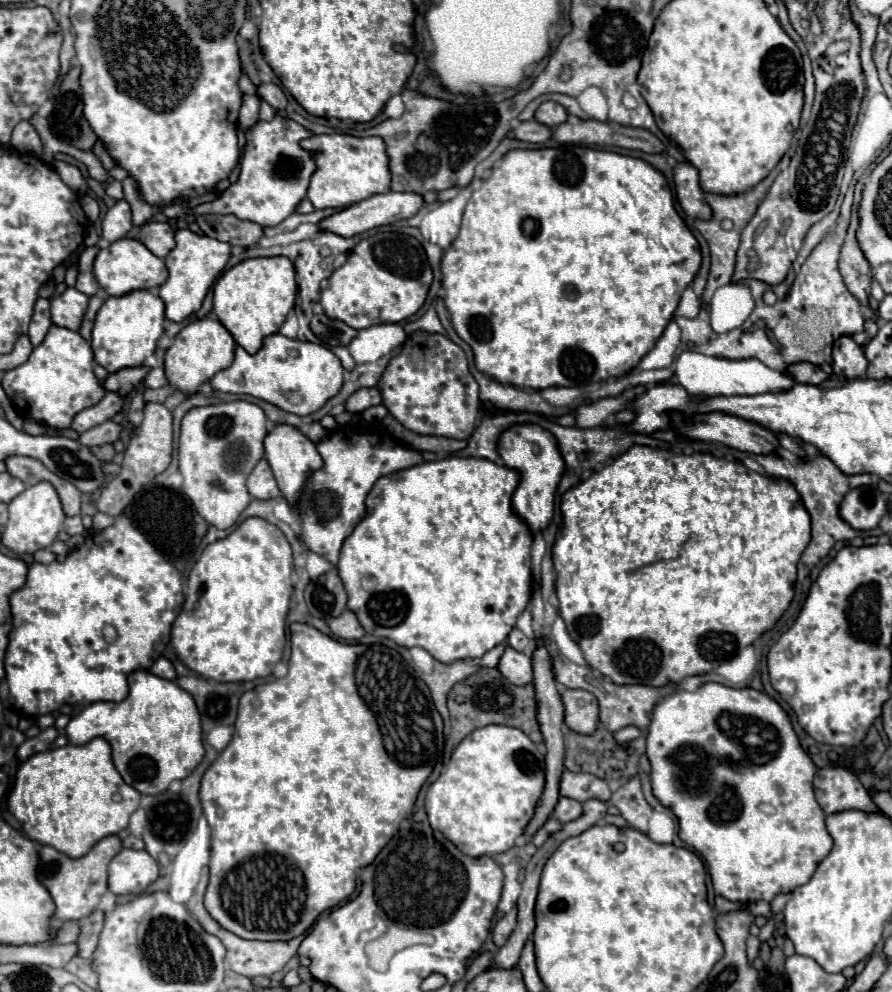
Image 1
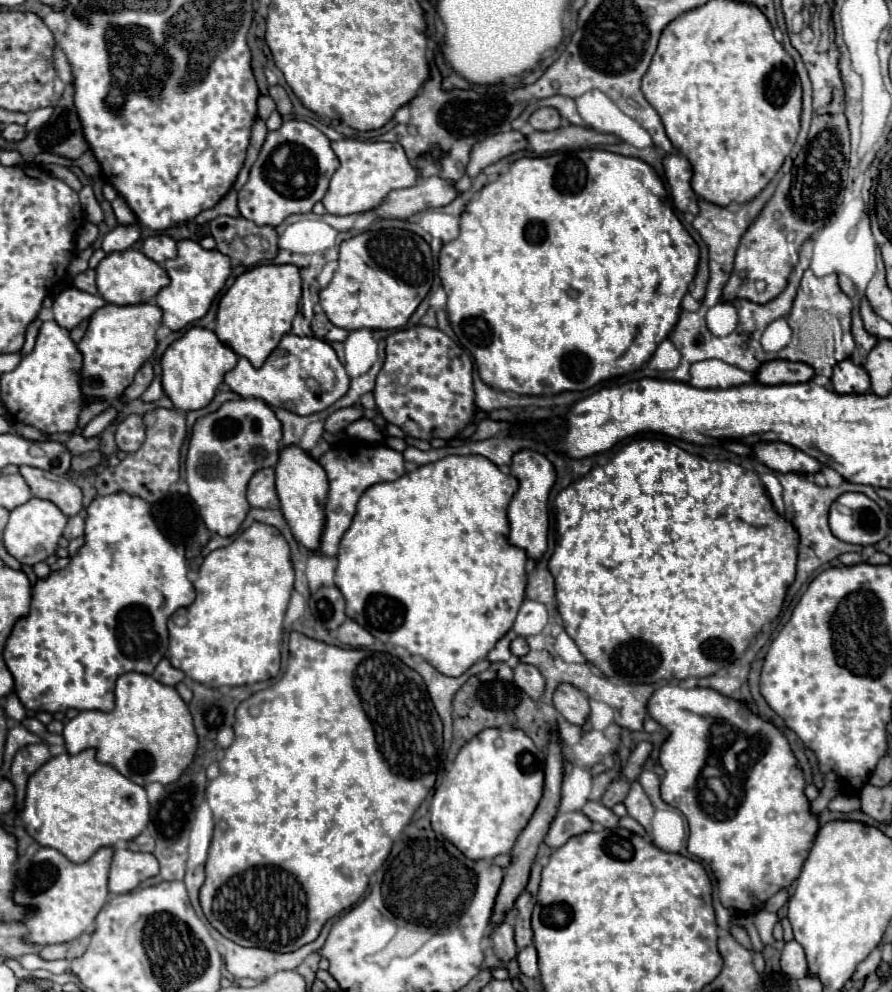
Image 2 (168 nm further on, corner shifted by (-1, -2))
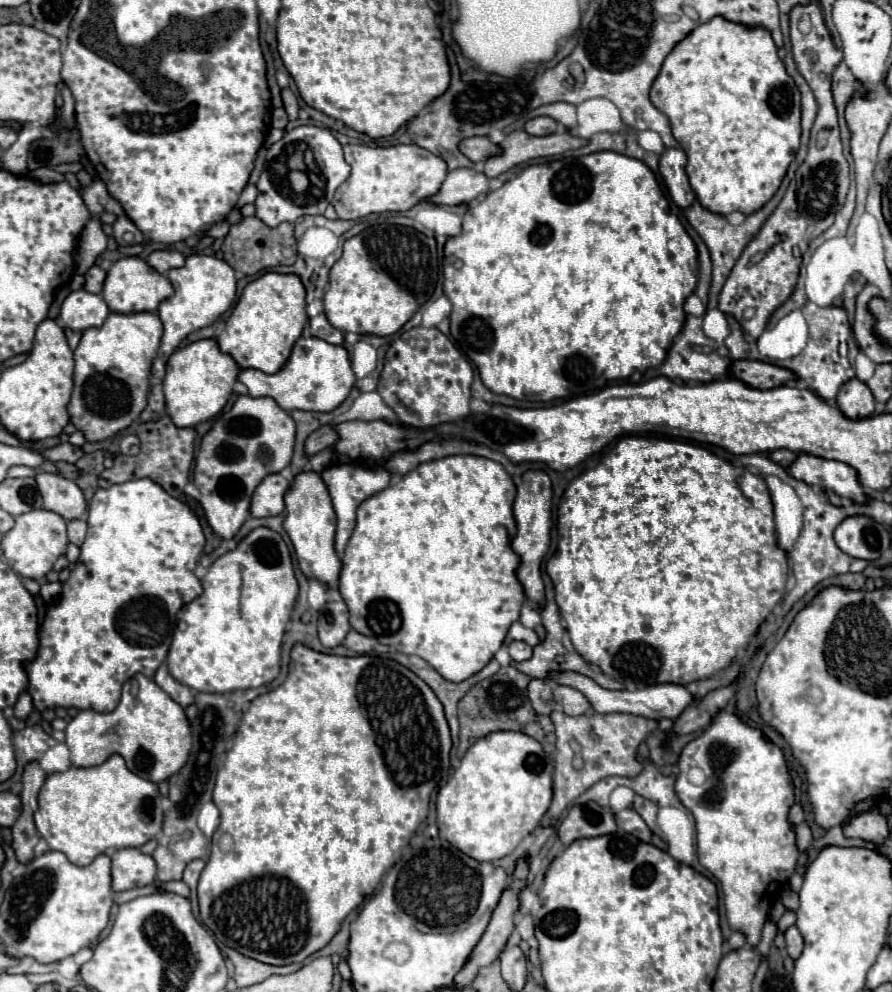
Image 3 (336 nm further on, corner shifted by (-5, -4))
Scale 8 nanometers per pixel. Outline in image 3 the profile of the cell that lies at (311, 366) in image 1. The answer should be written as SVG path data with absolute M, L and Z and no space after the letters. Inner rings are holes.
M299 338L285 366L275 374L263 374L253 368L245 368L237 376L249 388L251 396L269 396L283 410L309 410L309 412L331 412L335 410L351 392L355 384L355 374L347 350L343 346L333 346L319 338Z

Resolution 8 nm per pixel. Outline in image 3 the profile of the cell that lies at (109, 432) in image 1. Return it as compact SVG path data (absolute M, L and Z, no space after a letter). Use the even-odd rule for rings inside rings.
M63 442L63 444L59 444L59 446L55 446L55 448L49 448L49 450L45 450L45 454L43 454L47 460L51 460L51 462L77 462L81 456L83 456L83 448L79 448L79 446L73 446L71 442Z

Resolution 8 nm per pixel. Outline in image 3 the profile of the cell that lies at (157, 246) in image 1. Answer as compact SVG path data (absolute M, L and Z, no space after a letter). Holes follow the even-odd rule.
M163 248L163 250L153 250L147 256L147 262L161 274L167 274L171 268L179 268L185 264L185 256L179 250L173 248Z

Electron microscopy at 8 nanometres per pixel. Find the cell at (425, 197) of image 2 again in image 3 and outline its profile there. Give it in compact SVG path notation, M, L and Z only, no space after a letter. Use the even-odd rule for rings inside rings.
M459 168L449 172L439 192L425 198L425 202L437 204L437 206L469 204L481 192L487 192L487 188L489 188L489 178L485 178L483 172L477 172L473 168Z

